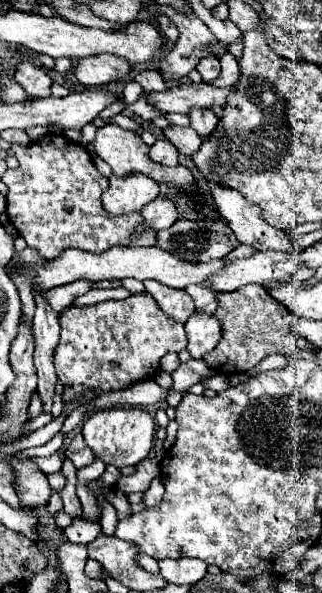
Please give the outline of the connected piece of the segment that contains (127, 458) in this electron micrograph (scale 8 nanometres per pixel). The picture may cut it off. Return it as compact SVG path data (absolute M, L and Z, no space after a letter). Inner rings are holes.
M117 406L117 408L97 410L83 424L83 436L87 446L95 452L97 458L115 468L137 466L141 460L145 460L153 448L153 434L155 434L155 422L149 416L149 412L141 408Z

